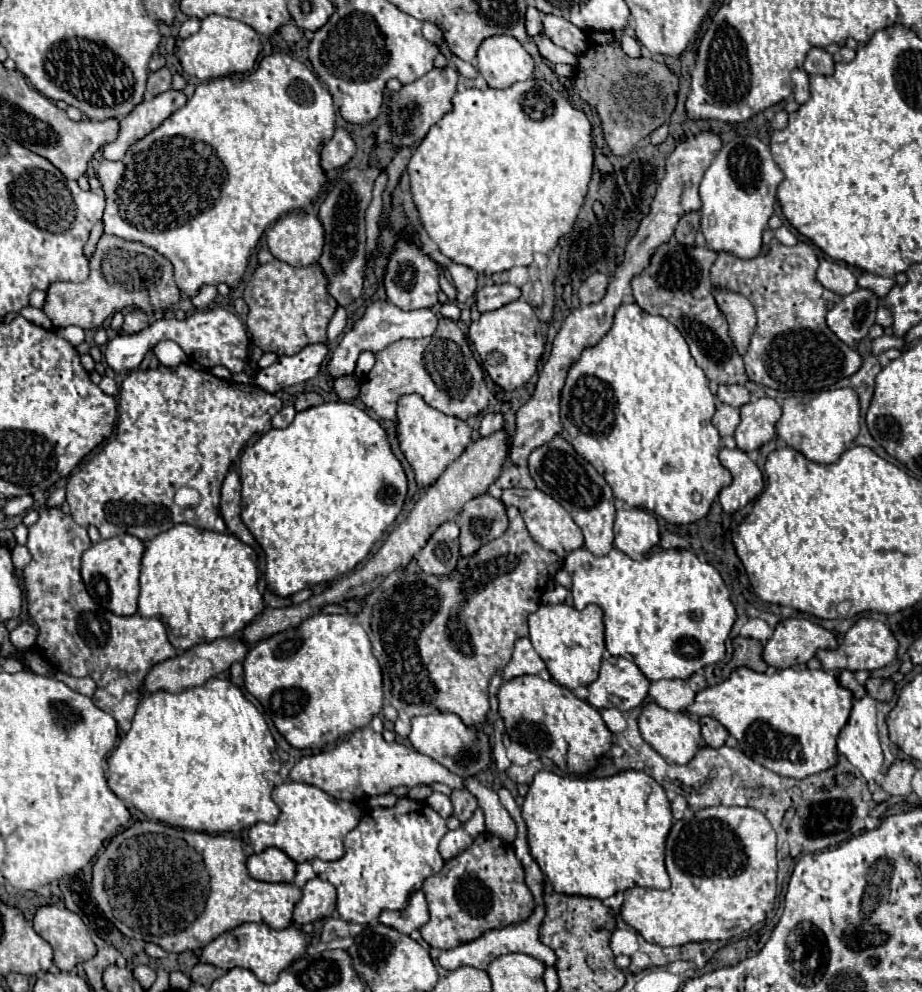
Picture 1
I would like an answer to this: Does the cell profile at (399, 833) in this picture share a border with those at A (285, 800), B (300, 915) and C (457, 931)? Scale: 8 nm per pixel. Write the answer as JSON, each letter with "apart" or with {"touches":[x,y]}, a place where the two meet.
{"A":{"touches":[344,846]},"B":{"touches":[334,888]},"C":{"touches":[432,875]}}

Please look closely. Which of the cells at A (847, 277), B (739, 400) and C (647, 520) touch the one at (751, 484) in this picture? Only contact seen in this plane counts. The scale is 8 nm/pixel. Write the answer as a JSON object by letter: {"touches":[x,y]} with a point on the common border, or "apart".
{"A":"apart","B":"apart","C":"apart"}

